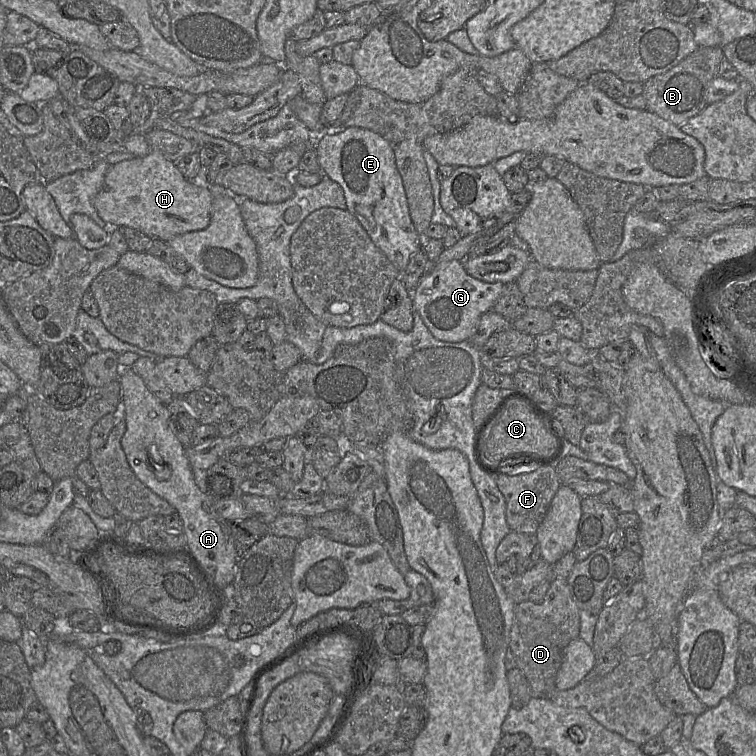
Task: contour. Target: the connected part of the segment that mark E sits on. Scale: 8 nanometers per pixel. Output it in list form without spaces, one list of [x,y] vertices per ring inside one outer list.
[[[328,127],[323,133],[316,136],[310,148],[314,148],[318,155],[322,174],[326,174],[342,187],[347,210],[358,219],[374,244],[402,274],[406,270],[411,256],[422,250],[422,237],[415,229],[410,216],[402,177],[396,166],[394,145],[378,133],[360,127],[340,129]]]

